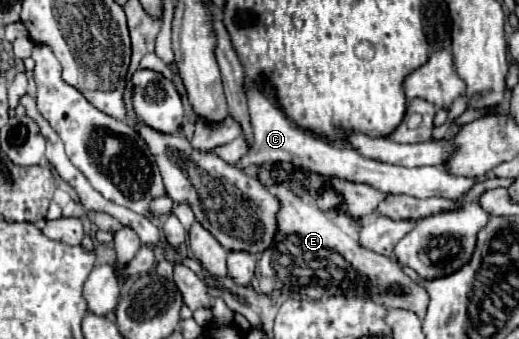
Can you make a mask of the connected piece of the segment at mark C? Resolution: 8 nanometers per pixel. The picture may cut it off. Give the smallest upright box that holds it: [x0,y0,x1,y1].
[236,86,478,198]

